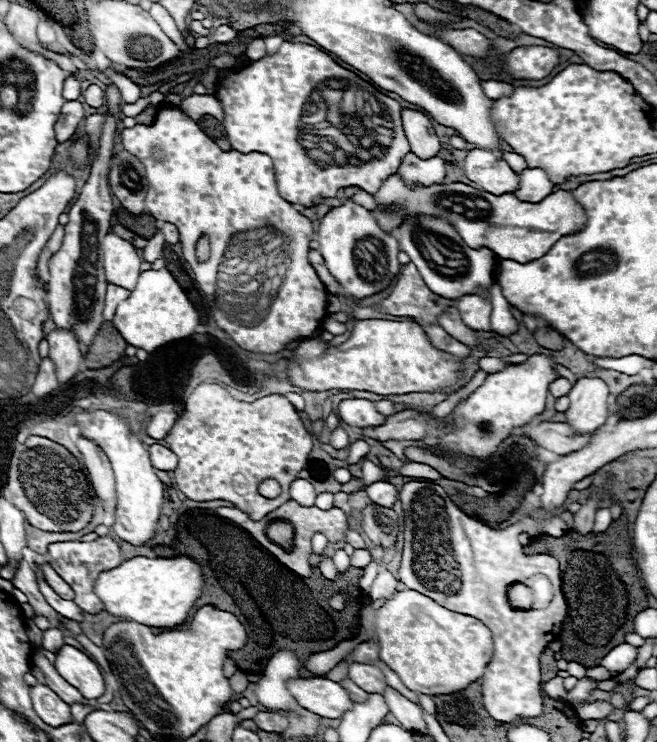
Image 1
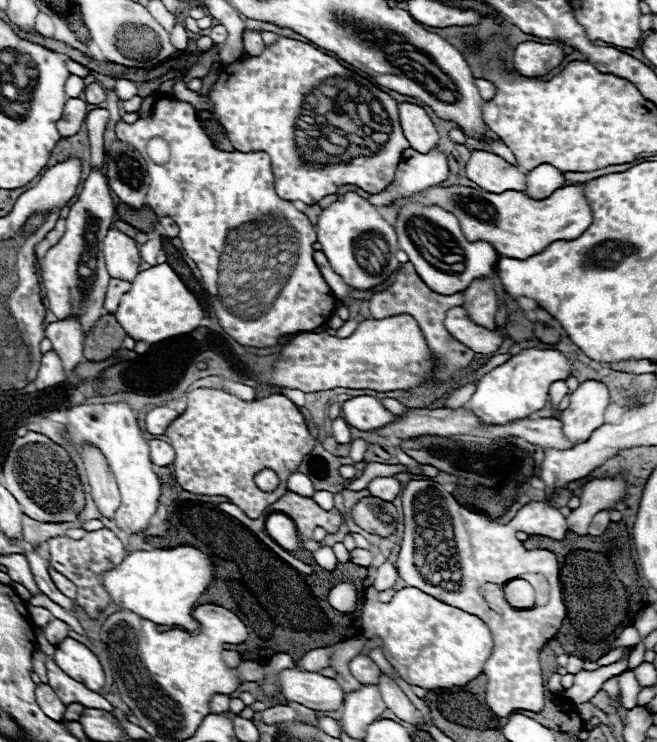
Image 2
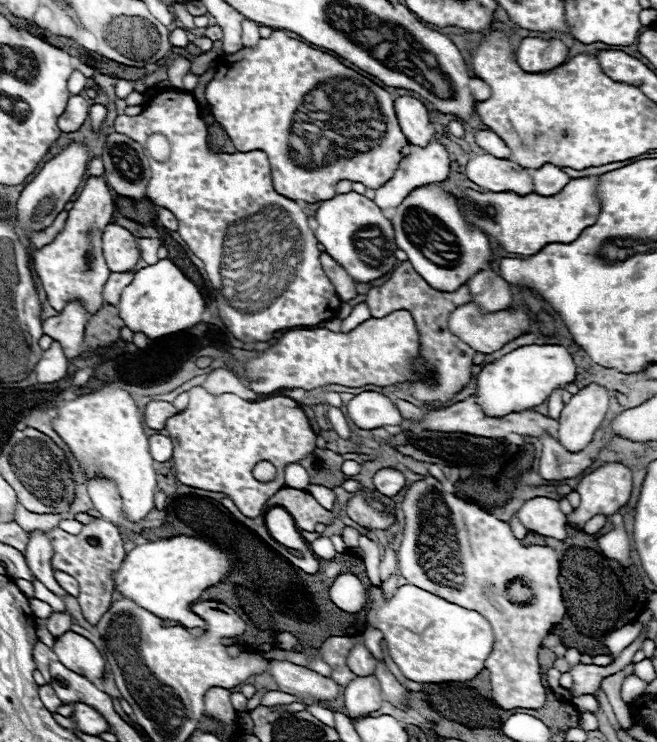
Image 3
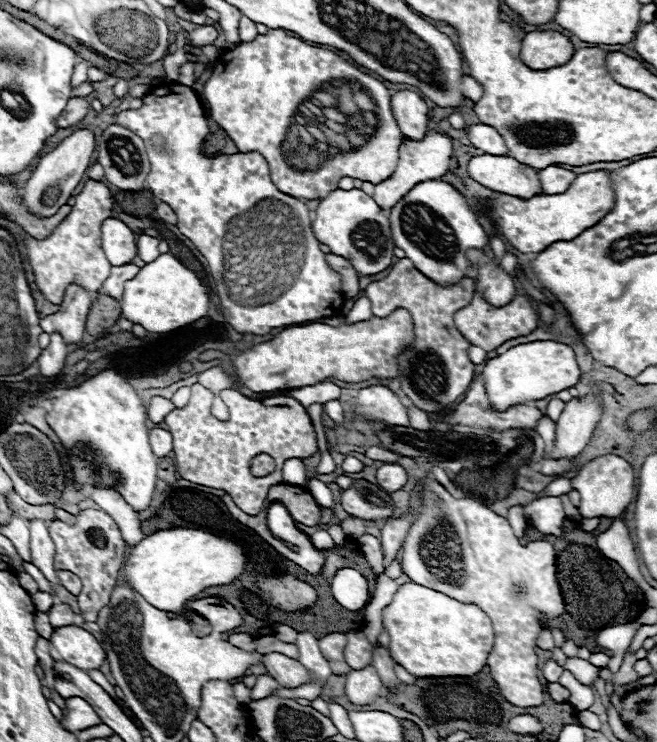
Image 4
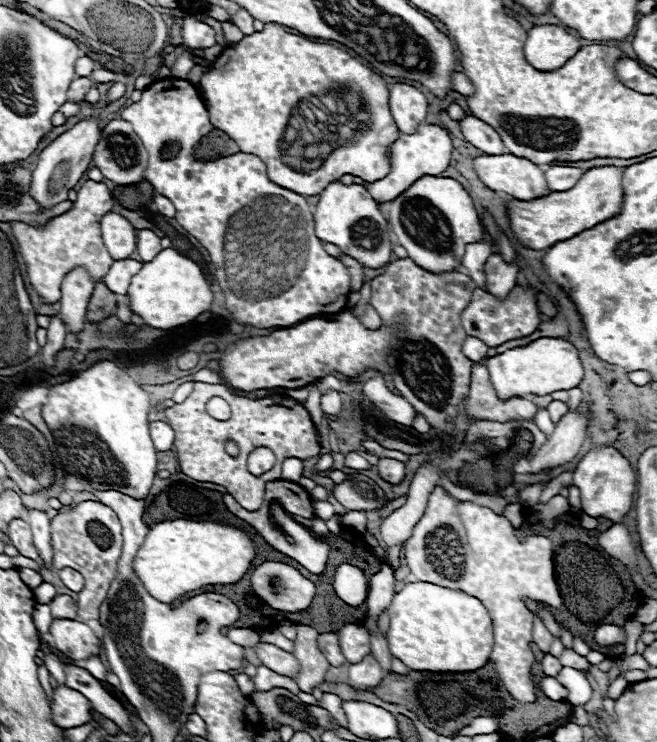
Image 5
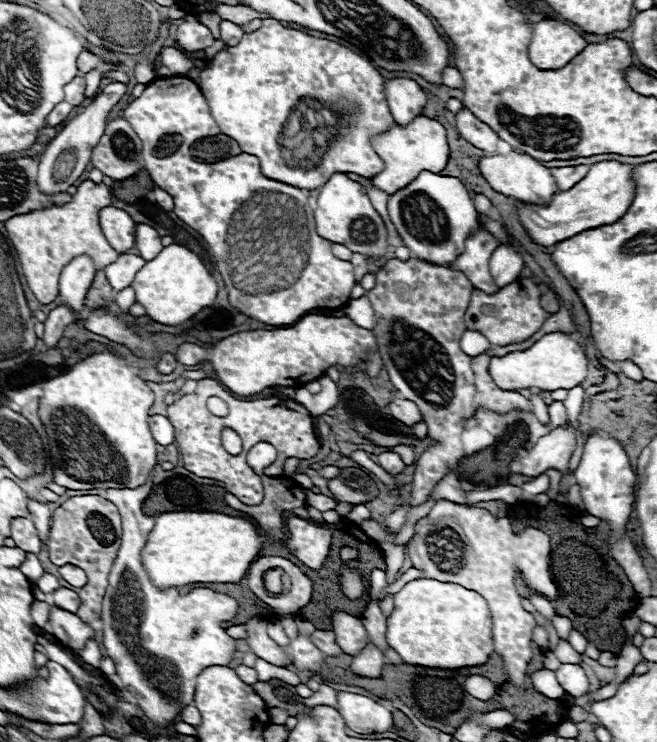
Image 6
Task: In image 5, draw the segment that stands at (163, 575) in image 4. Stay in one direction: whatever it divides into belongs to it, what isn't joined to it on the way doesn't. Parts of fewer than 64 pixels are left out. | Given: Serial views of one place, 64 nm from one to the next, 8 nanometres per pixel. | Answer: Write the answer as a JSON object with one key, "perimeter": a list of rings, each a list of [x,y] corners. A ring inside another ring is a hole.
{"perimeter":[[[174,518],[158,522],[150,528],[134,558],[134,570],[154,598],[162,602],[174,602],[186,592],[206,584],[238,582],[248,572],[254,554],[252,536],[234,524],[218,520]]]}

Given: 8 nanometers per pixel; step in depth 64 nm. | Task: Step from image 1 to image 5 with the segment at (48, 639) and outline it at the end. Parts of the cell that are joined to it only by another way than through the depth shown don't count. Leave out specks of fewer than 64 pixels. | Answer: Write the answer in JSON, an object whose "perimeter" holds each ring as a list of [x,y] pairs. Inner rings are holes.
{"perimeter":[[[58,594],[58,596],[56,596],[54,600],[50,600],[48,604],[50,604],[50,608],[52,608],[52,616],[54,616],[54,618],[70,618],[70,620],[78,618],[78,616],[76,616],[76,602],[74,602],[74,598],[68,596],[68,594]]]}

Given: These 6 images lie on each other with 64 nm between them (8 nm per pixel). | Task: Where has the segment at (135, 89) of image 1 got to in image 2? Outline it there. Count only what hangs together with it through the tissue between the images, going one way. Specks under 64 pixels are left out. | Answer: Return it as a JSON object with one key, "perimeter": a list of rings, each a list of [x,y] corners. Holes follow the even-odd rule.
{"perimeter":[[[120,78],[120,80],[116,80],[116,94],[120,100],[130,100],[132,96],[138,94],[138,90],[136,90],[136,84],[132,80]]]}

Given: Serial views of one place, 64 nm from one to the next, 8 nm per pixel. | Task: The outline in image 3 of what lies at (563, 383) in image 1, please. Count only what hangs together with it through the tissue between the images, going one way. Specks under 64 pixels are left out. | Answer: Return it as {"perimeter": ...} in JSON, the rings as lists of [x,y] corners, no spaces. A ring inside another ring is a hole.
{"perimeter":[[[562,388],[554,390],[550,396],[548,396],[548,416],[558,420],[560,418],[560,412],[564,408],[564,402],[562,402]]]}

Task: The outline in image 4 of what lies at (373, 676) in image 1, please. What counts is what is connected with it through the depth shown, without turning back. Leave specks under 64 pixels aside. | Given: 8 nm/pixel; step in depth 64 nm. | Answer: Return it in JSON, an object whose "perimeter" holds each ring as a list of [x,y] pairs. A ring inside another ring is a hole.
{"perimeter":[[[360,630],[346,632],[344,658],[346,658],[348,666],[354,670],[360,670],[372,662],[372,644],[366,640],[364,632],[360,632]]]}

